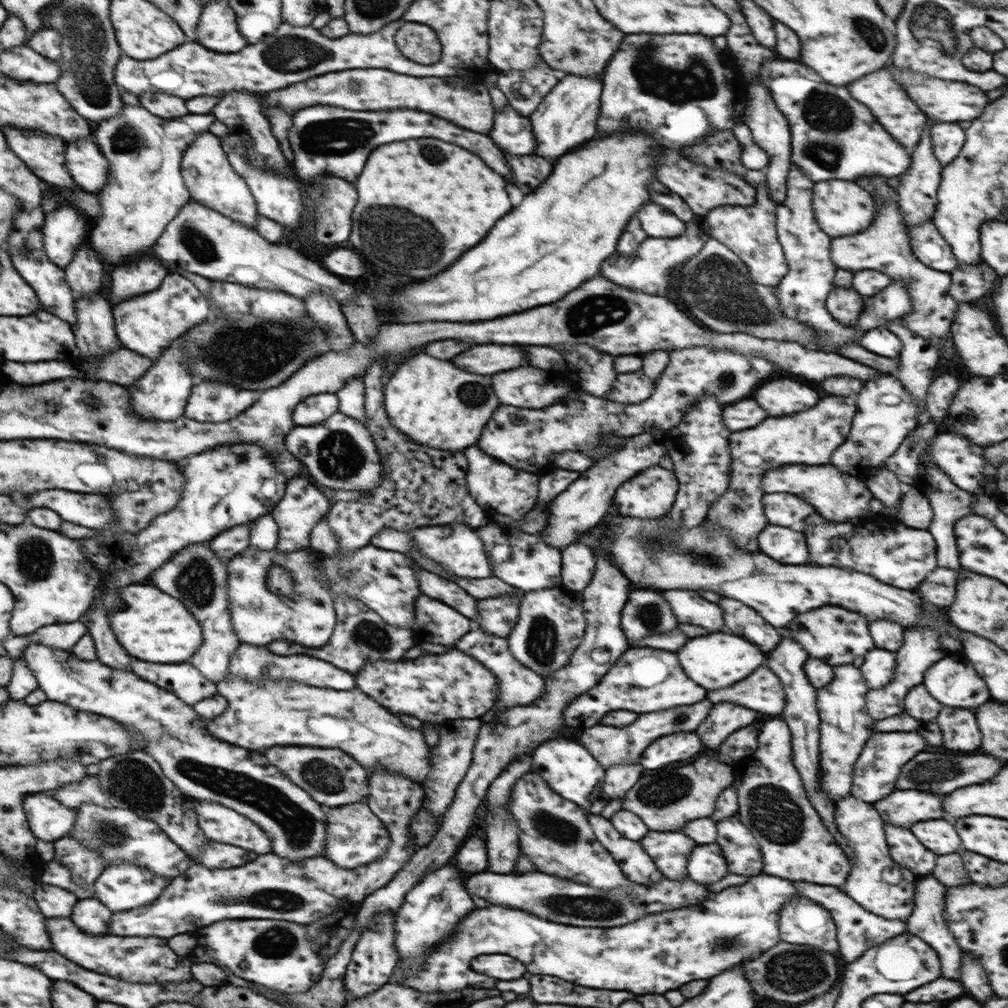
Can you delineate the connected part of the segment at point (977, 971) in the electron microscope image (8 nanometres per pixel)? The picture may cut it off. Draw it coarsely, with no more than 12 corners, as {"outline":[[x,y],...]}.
{"outline":[[962,952],[962,984],[978,1002],[995,996],[978,958]]}

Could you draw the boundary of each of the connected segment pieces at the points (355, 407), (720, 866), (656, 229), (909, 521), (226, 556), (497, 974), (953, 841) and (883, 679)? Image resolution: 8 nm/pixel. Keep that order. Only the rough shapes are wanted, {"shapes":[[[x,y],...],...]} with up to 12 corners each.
{"shapes":[[[363,378],[348,380],[338,392],[339,412],[367,422]],[[718,844],[696,846],[688,876],[698,884],[728,874]],[[654,202],[637,217],[648,237],[674,238],[684,221]],[[905,489],[894,513],[899,523],[927,530],[934,516],[928,498]],[[250,523],[232,526],[210,540],[228,562],[250,544]],[[484,954],[472,968],[498,980],[516,980],[526,968],[506,954]],[[946,820],[911,826],[923,846],[936,854],[960,848],[954,826]],[[874,648],[858,668],[870,689],[896,672],[896,652]]]}

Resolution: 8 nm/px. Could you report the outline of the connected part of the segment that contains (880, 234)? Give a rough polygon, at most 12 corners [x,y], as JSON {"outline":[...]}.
{"outline":[[899,198],[858,234],[833,238],[835,268],[906,281],[912,312],[899,320],[950,345],[958,302],[951,273],[911,250]]}

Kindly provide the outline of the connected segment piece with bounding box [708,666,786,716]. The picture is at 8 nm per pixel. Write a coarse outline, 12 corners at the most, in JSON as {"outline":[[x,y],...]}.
{"outline":[[760,666],[738,686],[708,692],[774,716],[786,708],[782,684]]}

